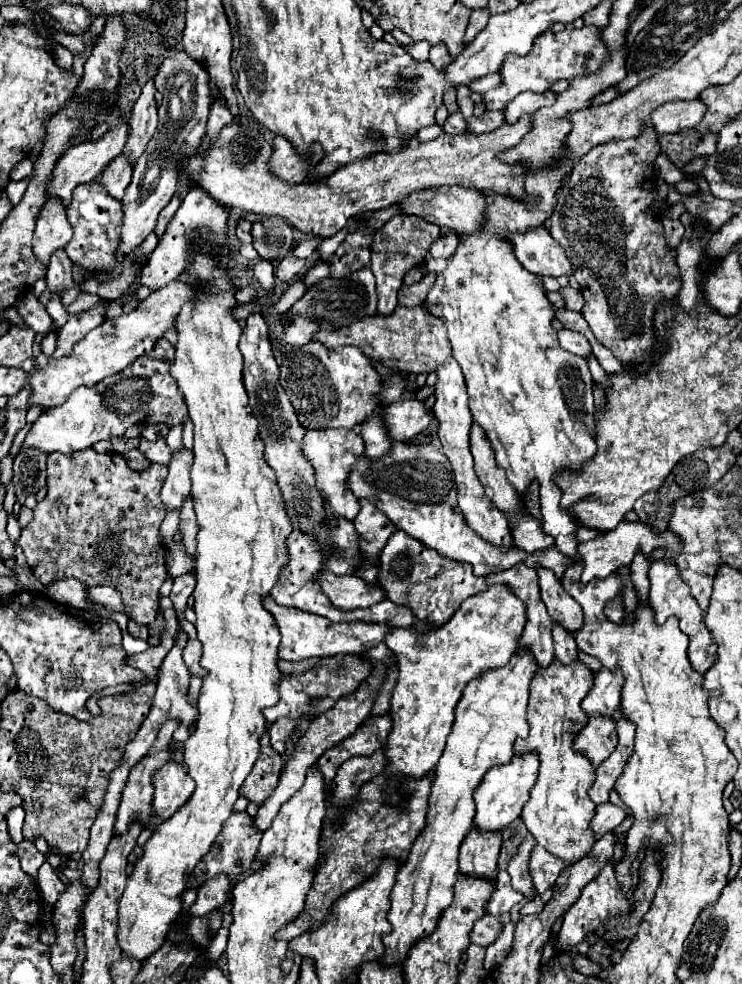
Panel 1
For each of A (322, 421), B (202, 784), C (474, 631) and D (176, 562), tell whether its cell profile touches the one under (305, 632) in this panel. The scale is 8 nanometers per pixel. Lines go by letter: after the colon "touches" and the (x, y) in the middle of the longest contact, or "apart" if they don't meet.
A: apart
B: touches (276, 623)
C: touches (386, 635)
D: apart

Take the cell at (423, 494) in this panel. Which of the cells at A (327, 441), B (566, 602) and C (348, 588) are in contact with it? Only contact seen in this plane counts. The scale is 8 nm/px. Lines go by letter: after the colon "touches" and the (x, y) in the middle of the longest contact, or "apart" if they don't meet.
A: touches (348, 475)
B: touches (549, 569)
C: apart

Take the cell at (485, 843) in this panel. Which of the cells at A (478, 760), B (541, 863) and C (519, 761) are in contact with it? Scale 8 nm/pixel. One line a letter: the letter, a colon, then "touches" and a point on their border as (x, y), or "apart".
A: touches (459, 848)
B: apart
C: touches (485, 830)

